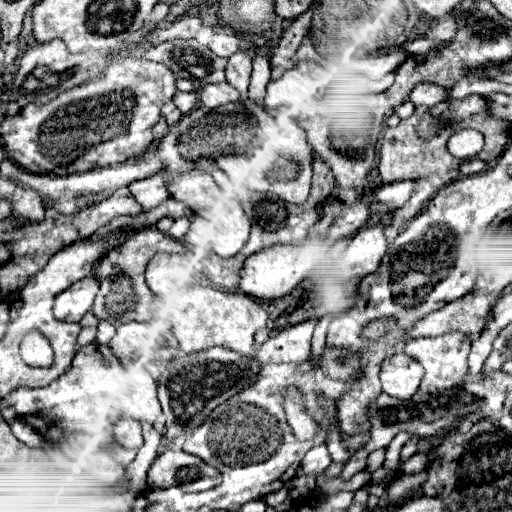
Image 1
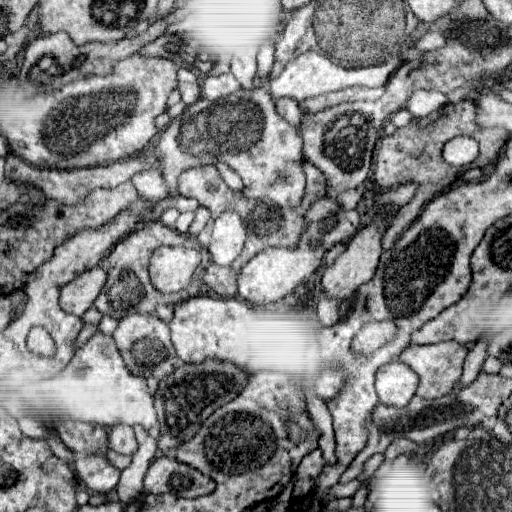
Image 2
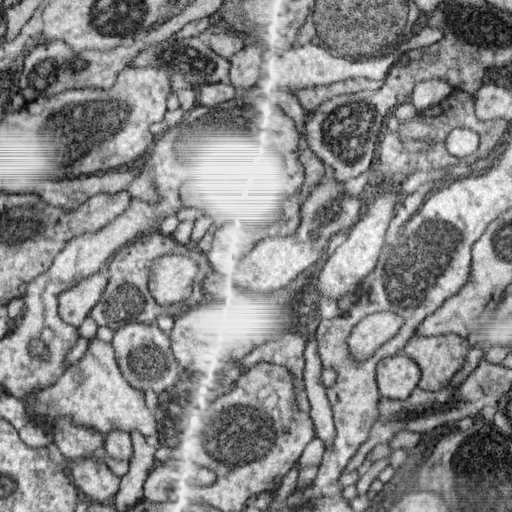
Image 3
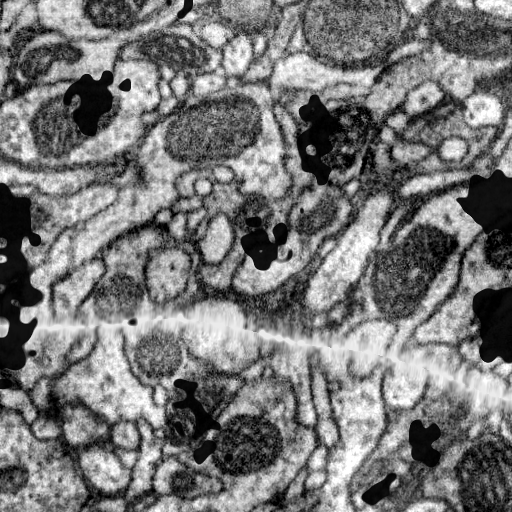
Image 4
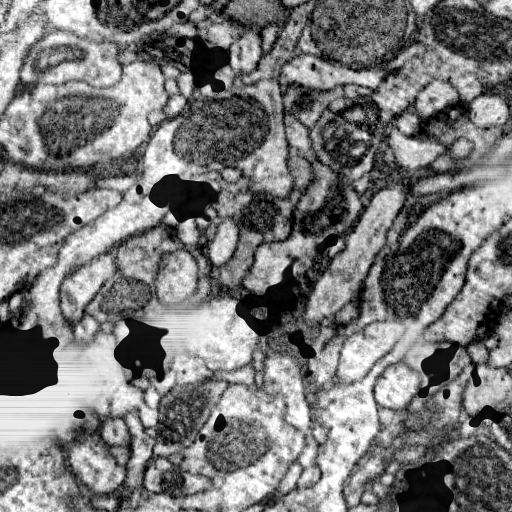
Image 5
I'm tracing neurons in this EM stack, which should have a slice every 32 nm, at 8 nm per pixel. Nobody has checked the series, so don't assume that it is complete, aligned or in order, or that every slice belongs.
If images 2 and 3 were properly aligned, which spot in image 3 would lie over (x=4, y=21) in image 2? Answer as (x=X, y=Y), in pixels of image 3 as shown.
(x=2, y=29)

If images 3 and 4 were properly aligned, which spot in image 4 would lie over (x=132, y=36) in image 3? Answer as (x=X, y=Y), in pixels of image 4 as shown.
(x=126, y=27)

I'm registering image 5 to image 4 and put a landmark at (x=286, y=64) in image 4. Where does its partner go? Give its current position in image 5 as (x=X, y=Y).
(x=294, y=65)

